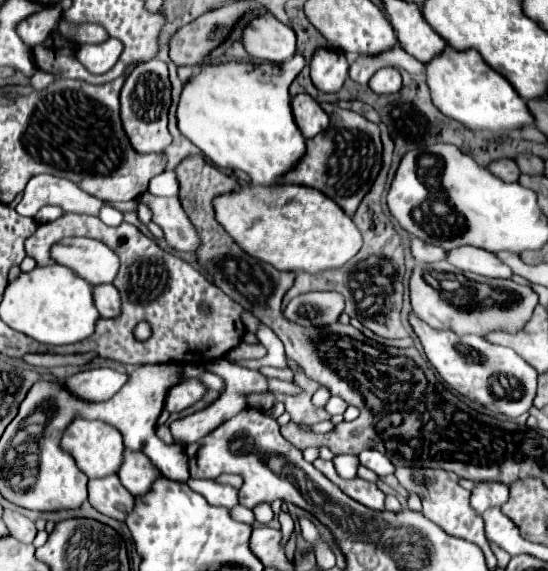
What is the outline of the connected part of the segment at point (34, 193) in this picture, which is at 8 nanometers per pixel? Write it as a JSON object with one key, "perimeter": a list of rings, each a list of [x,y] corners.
{"perimeter":[[[38,174],[26,184],[24,198],[16,206],[16,212],[20,216],[34,218],[34,214],[46,204],[62,206],[64,212],[90,214],[90,216],[96,216],[102,206],[98,198],[82,192],[74,182],[50,174]]]}

